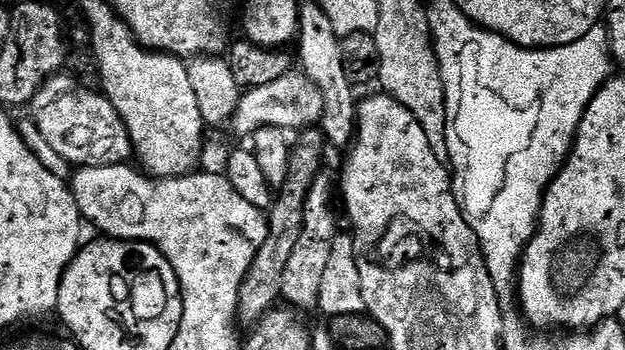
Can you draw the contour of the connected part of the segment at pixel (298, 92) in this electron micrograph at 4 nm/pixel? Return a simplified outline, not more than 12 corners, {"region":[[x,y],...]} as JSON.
{"region":[[292,69],[245,90],[230,127],[307,129],[321,122],[322,93]]}

